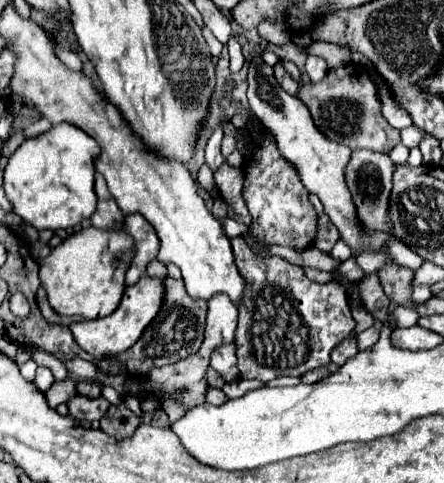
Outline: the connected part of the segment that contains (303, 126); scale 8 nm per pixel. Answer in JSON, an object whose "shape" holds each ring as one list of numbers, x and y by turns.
{"shape":[[258,45,256,51,252,51,252,63,248,67,248,103,252,113,264,123,266,129,274,133,282,157,288,159,298,169,304,187,308,187,310,193,320,197,320,201,324,203,324,213,336,225,336,229,340,231,340,239,352,249,352,253,378,251,378,247,384,247,388,243,390,235,382,231,370,231,370,229,366,231,366,227,358,219,344,177,346,165,350,161,350,149,326,139,326,135,322,135,314,125,310,111,304,107,304,103,288,95,286,91,282,91,282,87,278,87,272,75,272,67,262,63,262,51,264,51,262,45]]}

